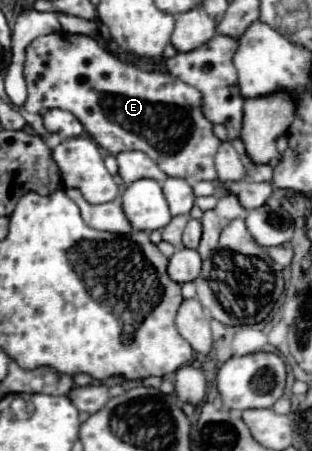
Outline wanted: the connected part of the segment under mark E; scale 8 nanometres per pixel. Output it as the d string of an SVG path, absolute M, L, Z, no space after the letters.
M64 32L40 36L28 44L24 78L28 84L28 100L24 104L26 110L68 110L82 122L84 130L96 140L96 144L114 156L124 150L140 150L148 154L166 176L184 180L216 180L214 156L220 140L214 136L214 124L202 114L202 94L180 78L124 64L100 48L94 38L82 34L70 34L68 38Z

